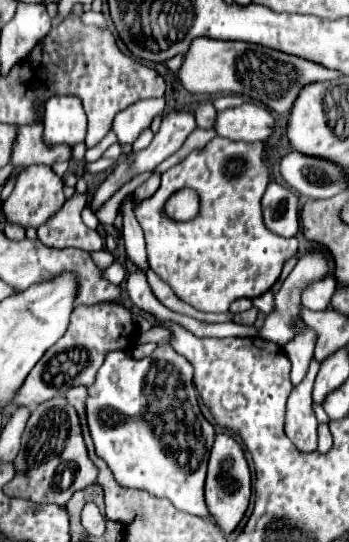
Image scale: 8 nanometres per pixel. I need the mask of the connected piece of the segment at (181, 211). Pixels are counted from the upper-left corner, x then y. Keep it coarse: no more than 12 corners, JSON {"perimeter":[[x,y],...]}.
{"perimeter":[[180,189],[164,203],[172,221],[198,215],[200,199],[192,189]]}

